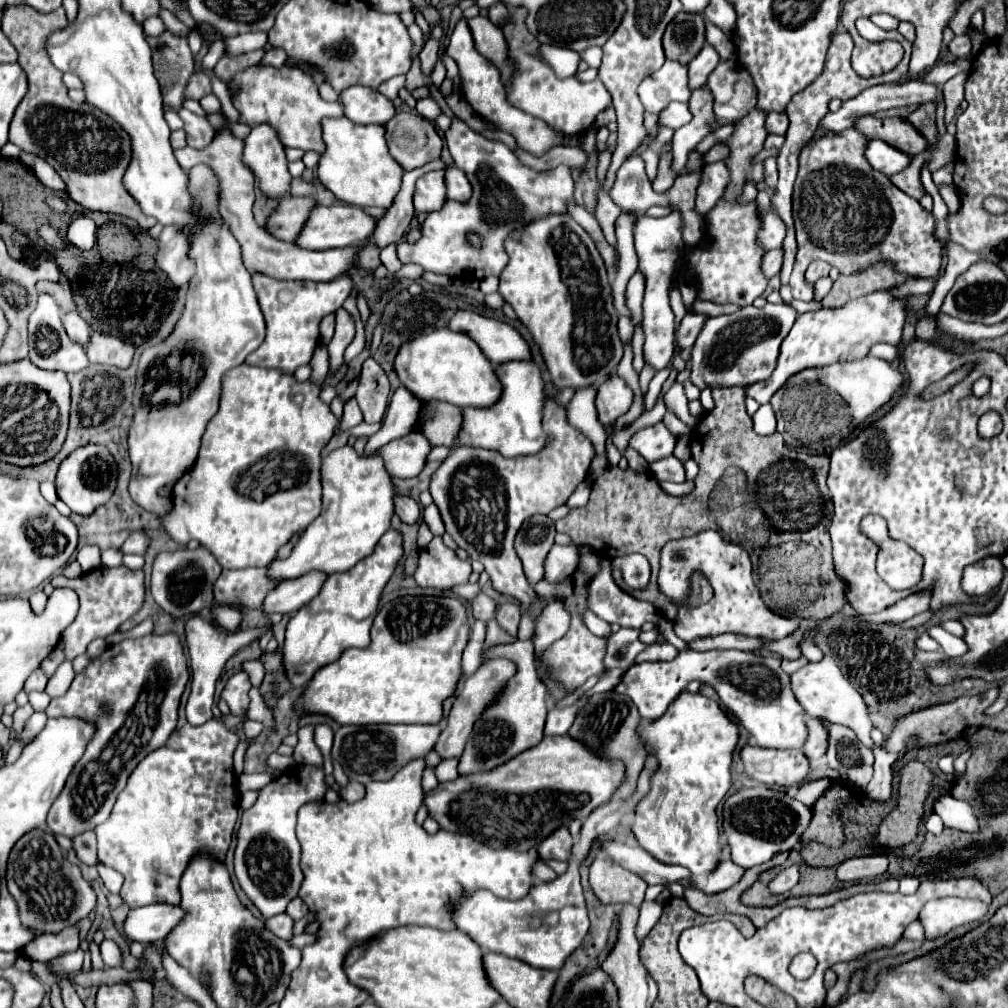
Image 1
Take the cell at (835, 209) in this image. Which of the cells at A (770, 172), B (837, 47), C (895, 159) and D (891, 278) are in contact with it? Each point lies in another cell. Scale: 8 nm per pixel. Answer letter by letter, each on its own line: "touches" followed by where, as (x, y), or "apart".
A: apart
B: touches (792, 204)
C: touches (870, 164)
D: touches (876, 264)

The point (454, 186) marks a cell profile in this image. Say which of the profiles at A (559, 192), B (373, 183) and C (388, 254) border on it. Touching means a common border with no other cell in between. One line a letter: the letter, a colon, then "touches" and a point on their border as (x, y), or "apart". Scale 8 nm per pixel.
A: touches (469, 182)
B: apart
C: apart

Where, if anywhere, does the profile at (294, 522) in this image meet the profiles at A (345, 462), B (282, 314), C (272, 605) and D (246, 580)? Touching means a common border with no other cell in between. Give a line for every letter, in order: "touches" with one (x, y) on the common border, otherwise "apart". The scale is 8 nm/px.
A: touches (320, 500)
B: touches (268, 367)
C: apart
D: touches (243, 568)

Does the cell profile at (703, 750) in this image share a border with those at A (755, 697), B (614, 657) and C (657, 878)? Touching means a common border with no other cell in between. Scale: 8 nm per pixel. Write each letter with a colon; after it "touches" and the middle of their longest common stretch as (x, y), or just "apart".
A: touches (667, 708)
B: apart
C: touches (664, 862)

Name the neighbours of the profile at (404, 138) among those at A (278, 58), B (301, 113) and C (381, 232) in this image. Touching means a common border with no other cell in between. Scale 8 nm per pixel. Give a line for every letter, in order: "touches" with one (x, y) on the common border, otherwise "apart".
A: apart
B: apart
C: touches (422, 164)

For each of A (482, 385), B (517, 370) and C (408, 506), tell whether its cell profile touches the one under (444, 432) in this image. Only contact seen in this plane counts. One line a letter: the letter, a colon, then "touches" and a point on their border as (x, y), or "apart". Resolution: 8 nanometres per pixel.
A: touches (446, 402)
B: touches (460, 427)
C: apart

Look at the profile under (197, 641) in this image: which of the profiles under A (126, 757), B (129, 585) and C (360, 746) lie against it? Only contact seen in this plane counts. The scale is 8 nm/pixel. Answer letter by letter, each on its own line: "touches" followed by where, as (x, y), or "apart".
A: touches (189, 666)
B: apart
C: apart

